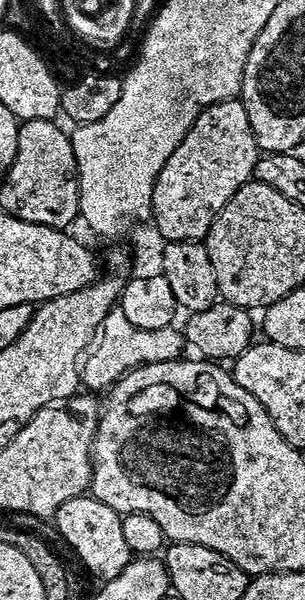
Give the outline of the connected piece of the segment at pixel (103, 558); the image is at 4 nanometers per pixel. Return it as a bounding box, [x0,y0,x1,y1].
[54,493,134,581]

